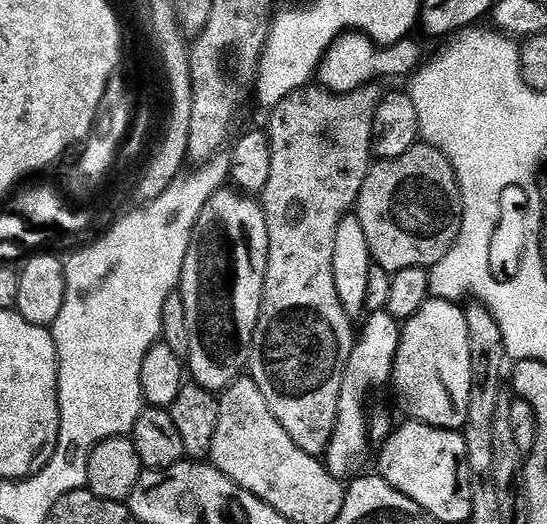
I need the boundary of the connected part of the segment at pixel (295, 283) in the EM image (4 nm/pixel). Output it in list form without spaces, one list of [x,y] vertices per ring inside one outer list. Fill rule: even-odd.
[[[307,86],[290,96],[286,96],[284,102],[280,102],[277,108],[269,113],[270,130],[268,129],[268,137],[271,146],[271,173],[266,188],[260,193],[260,203],[266,215],[266,225],[268,226],[268,266],[266,267],[264,290],[262,291],[262,309],[254,335],[254,346],[250,350],[248,376],[255,380],[256,385],[260,386],[260,391],[268,400],[272,414],[279,420],[281,426],[284,426],[292,441],[296,442],[300,450],[319,458],[325,457],[328,446],[332,442],[332,434],[336,430],[344,370],[348,366],[348,358],[352,354],[356,339],[356,328],[350,325],[353,324],[352,318],[344,310],[344,306],[340,302],[340,294],[336,294],[336,278],[332,266],[334,247],[336,246],[336,230],[342,219],[351,215],[352,209],[357,205],[360,190],[370,173],[374,142],[374,119],[376,118],[378,103],[382,101],[383,95],[383,89],[378,89],[378,86],[367,86],[350,93],[330,92],[323,86]]]

